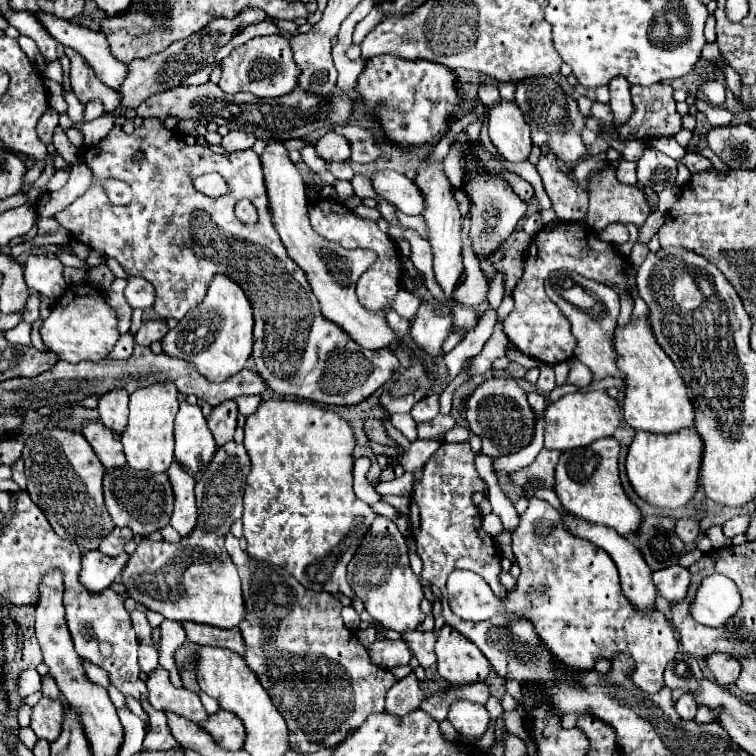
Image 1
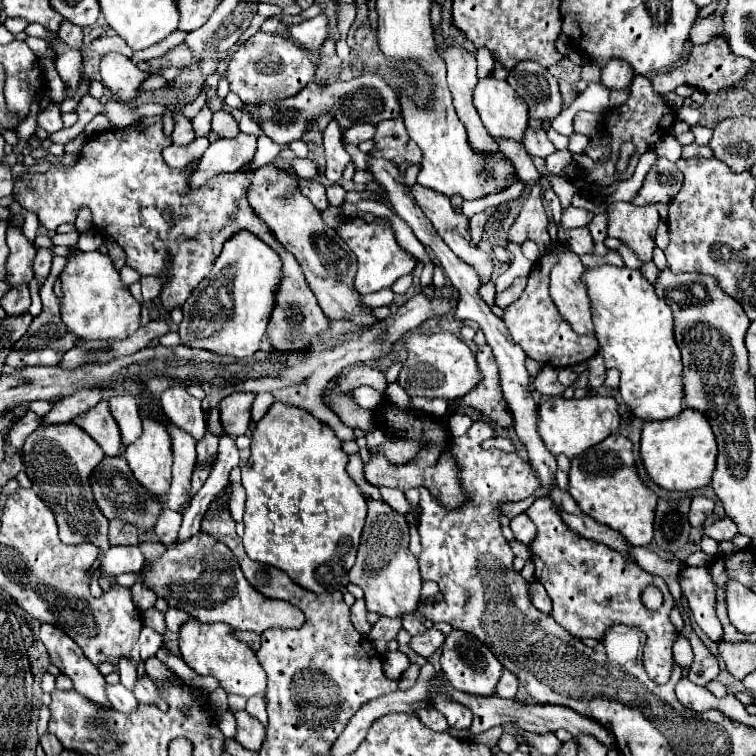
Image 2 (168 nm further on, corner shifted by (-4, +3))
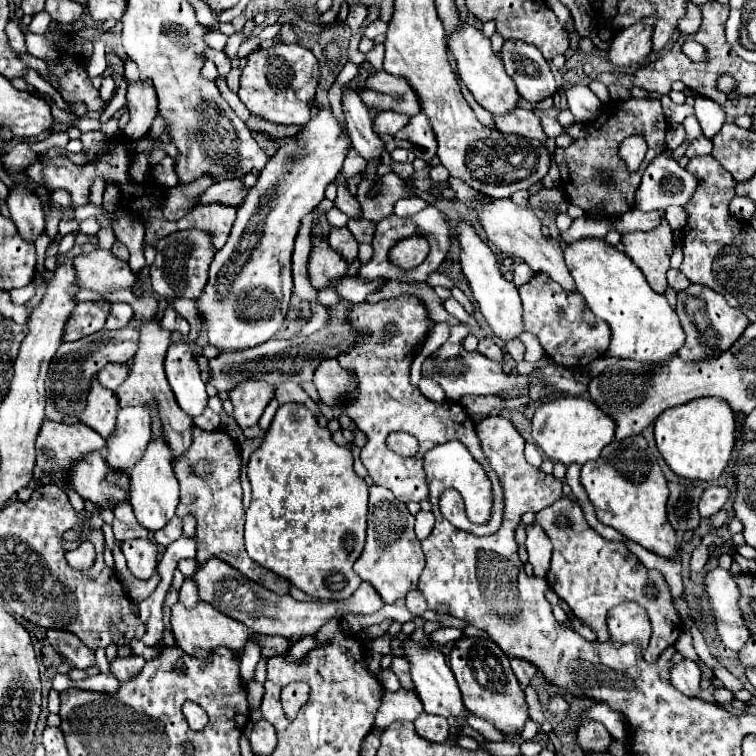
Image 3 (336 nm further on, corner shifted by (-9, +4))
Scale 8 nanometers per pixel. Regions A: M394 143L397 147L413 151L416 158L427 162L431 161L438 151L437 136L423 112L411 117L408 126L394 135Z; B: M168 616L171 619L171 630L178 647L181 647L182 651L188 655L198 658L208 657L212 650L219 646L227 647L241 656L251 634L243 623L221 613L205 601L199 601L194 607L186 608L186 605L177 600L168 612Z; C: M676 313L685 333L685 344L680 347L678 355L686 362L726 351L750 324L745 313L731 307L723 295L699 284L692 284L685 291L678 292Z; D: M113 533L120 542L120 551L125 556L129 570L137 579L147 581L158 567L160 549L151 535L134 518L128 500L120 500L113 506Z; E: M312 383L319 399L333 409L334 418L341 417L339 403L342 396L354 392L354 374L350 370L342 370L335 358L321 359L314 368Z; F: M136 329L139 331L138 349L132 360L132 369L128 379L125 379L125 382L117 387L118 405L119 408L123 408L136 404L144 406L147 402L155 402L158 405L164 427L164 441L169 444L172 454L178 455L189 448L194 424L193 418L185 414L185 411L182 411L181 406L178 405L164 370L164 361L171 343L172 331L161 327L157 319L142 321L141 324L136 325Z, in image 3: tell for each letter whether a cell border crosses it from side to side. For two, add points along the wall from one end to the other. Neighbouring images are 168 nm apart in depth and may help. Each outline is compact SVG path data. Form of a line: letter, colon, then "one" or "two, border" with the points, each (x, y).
A: one
B: one
C: one
D: two, border (150, 537), (132, 538), (120, 543)
E: one
F: one

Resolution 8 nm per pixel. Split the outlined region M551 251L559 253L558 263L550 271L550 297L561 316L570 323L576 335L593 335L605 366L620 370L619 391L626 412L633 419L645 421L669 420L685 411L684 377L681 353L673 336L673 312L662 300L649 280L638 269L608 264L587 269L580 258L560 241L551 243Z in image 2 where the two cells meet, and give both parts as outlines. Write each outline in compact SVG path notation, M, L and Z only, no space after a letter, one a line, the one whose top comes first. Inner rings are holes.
M560 241L551 243L551 251L559 253L560 258L558 263L550 271L549 285L550 297L554 302L561 316L570 323L570 326L576 335L586 336L595 335L593 328L593 302L588 296L588 289L582 278L585 274L586 267L583 266L580 258L572 250L569 250L565 244Z
M608 264L586 269L582 278L593 302L595 339L605 366L620 370L619 391L633 419L669 420L685 411L681 353L673 336L673 312L638 269Z

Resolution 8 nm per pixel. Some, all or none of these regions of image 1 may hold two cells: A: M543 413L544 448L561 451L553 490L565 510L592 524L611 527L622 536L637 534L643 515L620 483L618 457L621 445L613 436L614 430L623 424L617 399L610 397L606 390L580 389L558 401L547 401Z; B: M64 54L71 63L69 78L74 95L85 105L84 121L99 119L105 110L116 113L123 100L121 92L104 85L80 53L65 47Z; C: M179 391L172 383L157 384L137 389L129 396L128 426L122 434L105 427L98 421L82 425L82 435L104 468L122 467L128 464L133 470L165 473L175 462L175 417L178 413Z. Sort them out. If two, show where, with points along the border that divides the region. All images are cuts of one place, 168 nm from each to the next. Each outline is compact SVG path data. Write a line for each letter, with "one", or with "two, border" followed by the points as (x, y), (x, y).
A: two, border (612, 436), (605, 436), (585, 446), (561, 452)
B: two, border (84, 104), (92, 99), (97, 99), (105, 109)
C: two, border (121, 434), (120, 442), (127, 463)

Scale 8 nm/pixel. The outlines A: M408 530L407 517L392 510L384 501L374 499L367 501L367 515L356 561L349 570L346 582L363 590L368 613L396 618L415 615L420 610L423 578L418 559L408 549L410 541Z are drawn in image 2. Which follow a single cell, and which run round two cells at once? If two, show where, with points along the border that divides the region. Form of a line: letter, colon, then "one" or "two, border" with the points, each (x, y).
A: one

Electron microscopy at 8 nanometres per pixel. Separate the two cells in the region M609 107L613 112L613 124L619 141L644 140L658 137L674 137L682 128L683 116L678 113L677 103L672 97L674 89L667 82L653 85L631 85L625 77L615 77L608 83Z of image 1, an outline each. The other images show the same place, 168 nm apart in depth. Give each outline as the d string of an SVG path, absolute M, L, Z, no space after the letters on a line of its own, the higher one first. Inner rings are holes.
M615 77L608 83L609 107L613 112L613 124L618 128L624 124L633 112L631 83L625 77Z
M659 82L647 86L631 85L633 112L628 121L616 128L619 141L644 140L647 137L674 137L676 133L683 129L683 116L678 113L677 103L672 97L674 91L667 82Z

